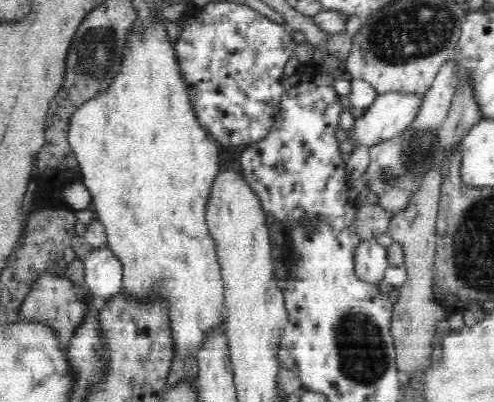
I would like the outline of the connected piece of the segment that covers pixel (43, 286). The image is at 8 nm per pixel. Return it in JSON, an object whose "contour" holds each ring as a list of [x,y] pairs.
{"contour":[[[42,274],[33,282],[29,293],[24,297],[20,307],[20,319],[23,323],[31,323],[39,321],[43,324],[49,324],[57,330],[57,335],[64,345],[64,349],[68,349],[74,333],[83,325],[87,315],[93,313],[93,305],[95,296],[85,285],[75,285],[67,277],[53,276],[50,274]]]}

